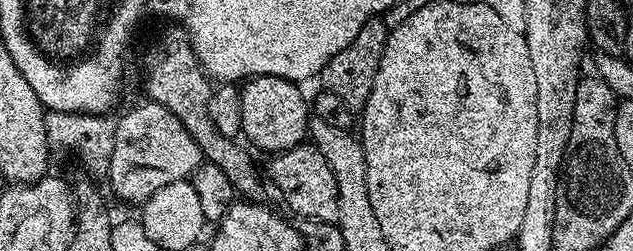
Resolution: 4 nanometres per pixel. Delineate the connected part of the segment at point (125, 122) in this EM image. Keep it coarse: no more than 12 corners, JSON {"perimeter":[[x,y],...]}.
{"perimeter":[[146,101],[117,118],[106,174],[143,204],[204,158],[181,119]]}

